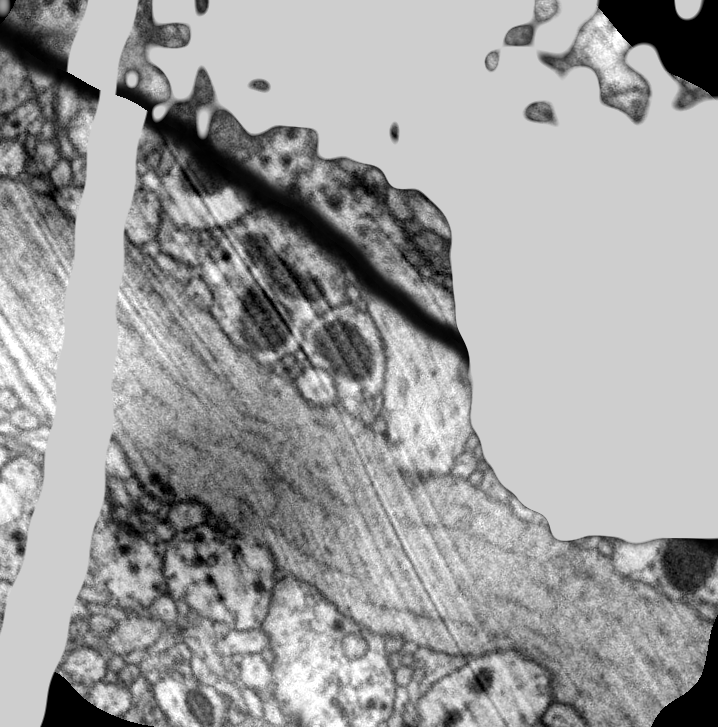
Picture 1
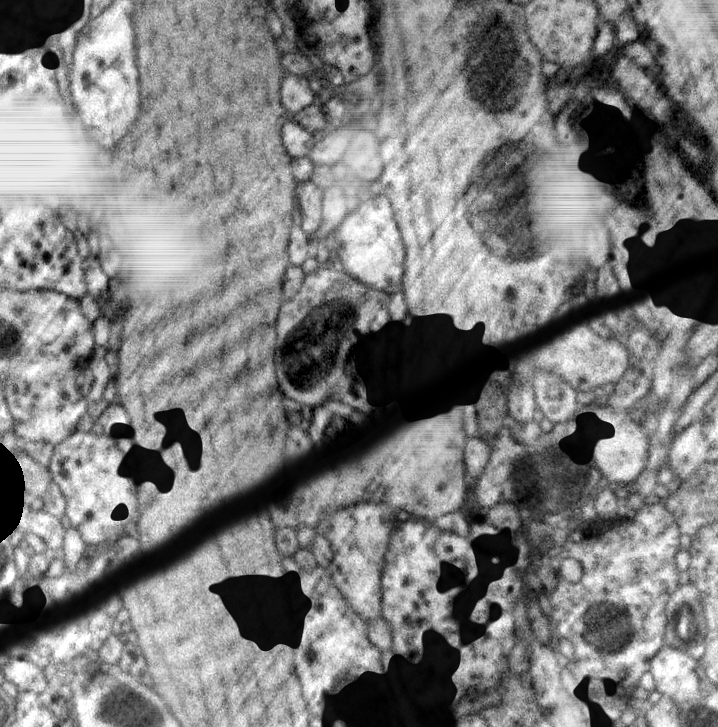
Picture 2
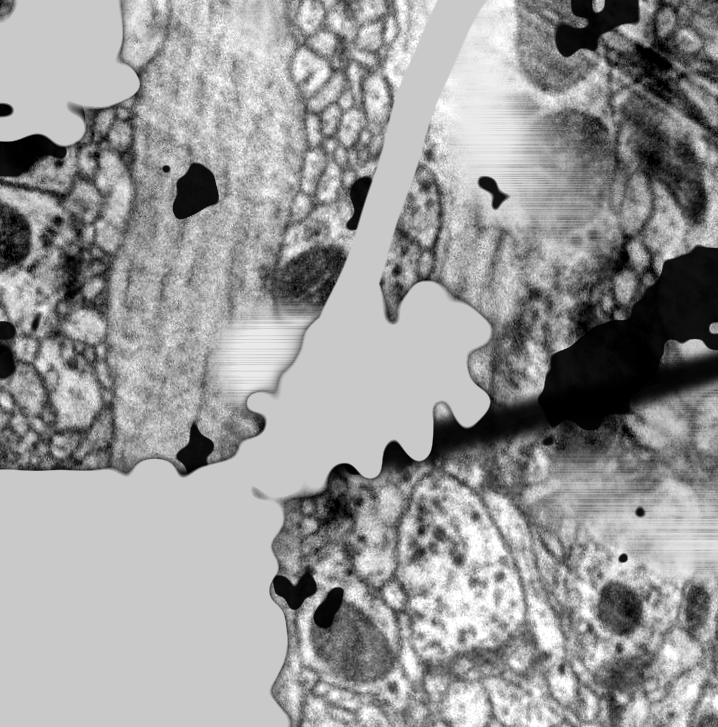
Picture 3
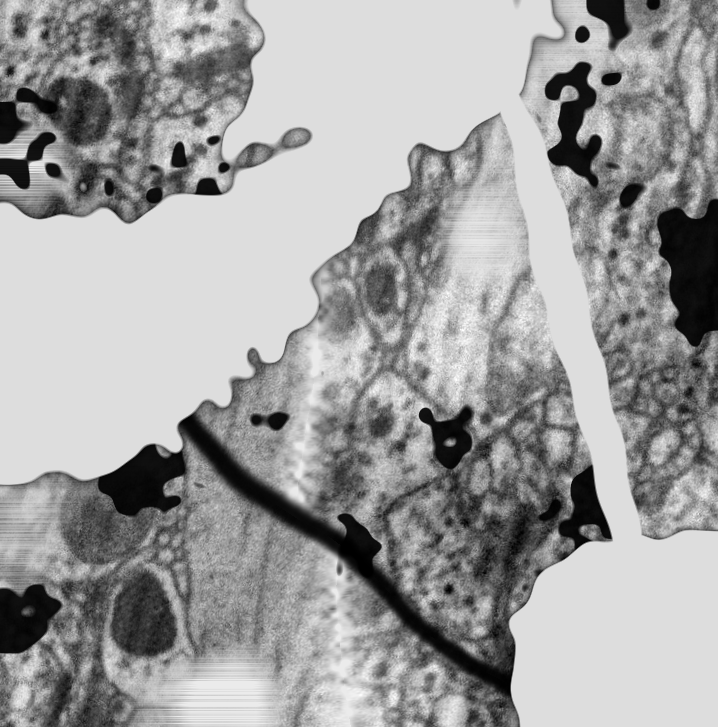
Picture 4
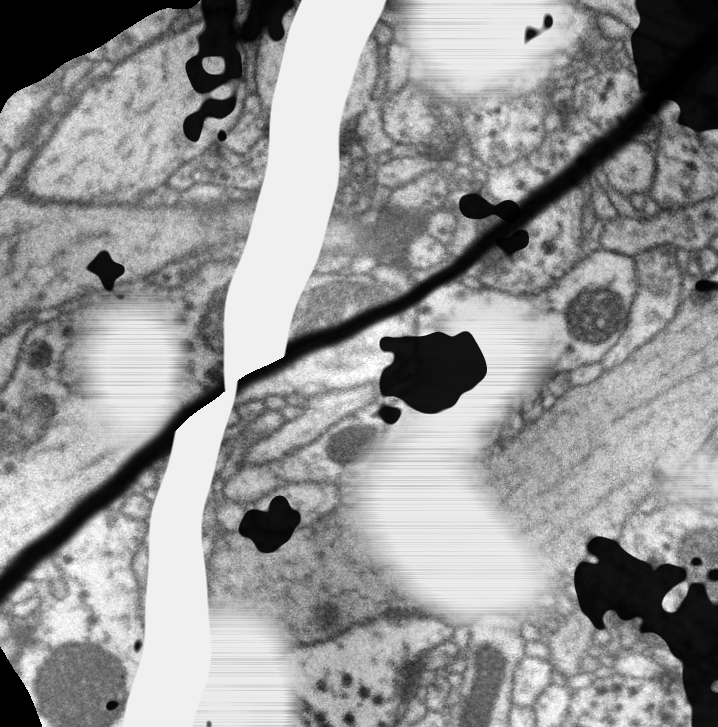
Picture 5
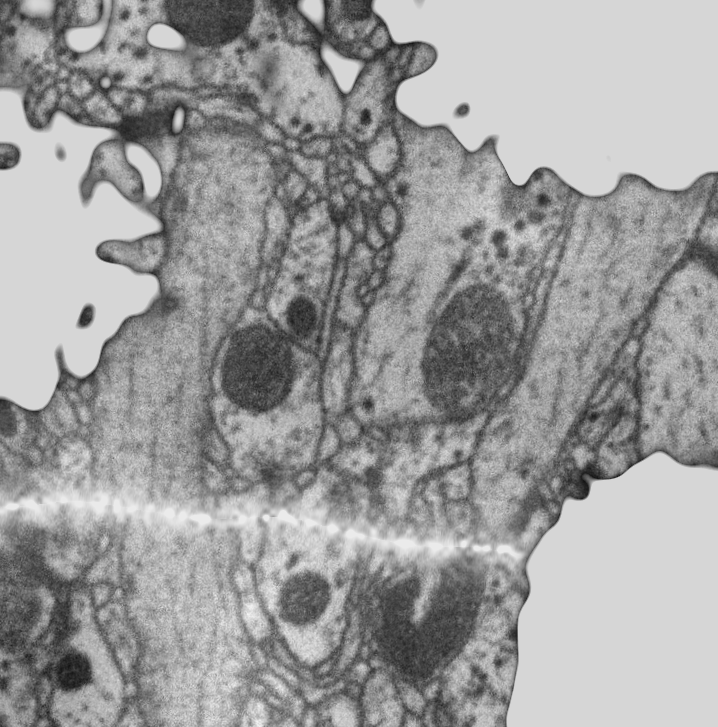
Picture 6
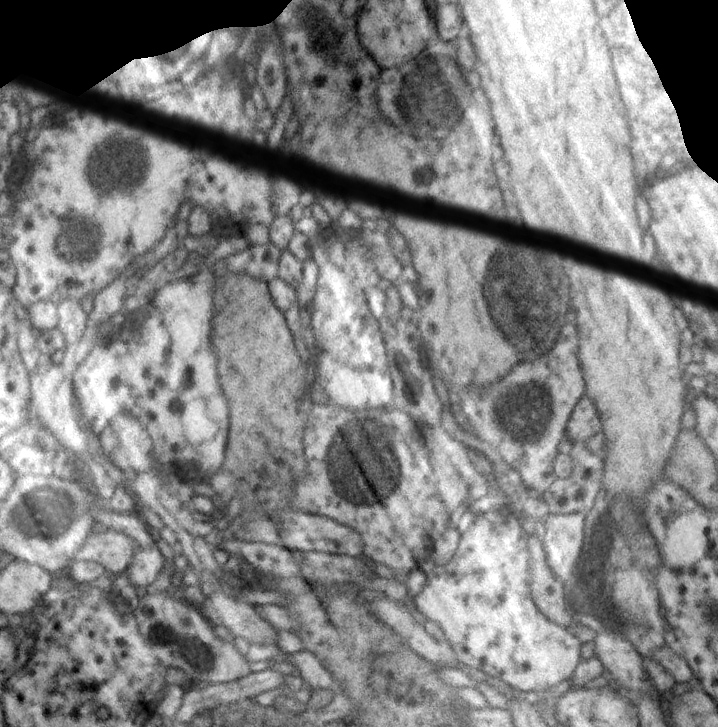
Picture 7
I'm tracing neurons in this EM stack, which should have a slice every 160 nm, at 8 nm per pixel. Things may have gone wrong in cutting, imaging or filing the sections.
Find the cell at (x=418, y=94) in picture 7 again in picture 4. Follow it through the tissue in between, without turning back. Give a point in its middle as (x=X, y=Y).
(x=693, y=84)

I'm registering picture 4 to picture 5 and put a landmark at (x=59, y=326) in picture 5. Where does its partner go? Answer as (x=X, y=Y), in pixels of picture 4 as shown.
(x=685, y=130)

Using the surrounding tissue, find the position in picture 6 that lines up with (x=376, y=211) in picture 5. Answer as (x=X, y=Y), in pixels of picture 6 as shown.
(x=523, y=471)

